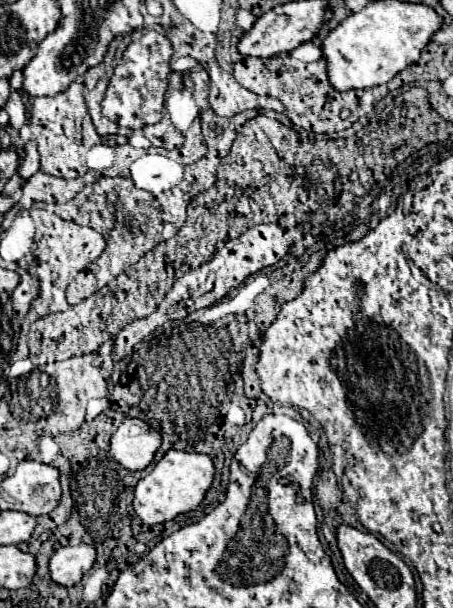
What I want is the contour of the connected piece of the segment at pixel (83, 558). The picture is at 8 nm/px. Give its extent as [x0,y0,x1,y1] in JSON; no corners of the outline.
[50,545,96,587]

